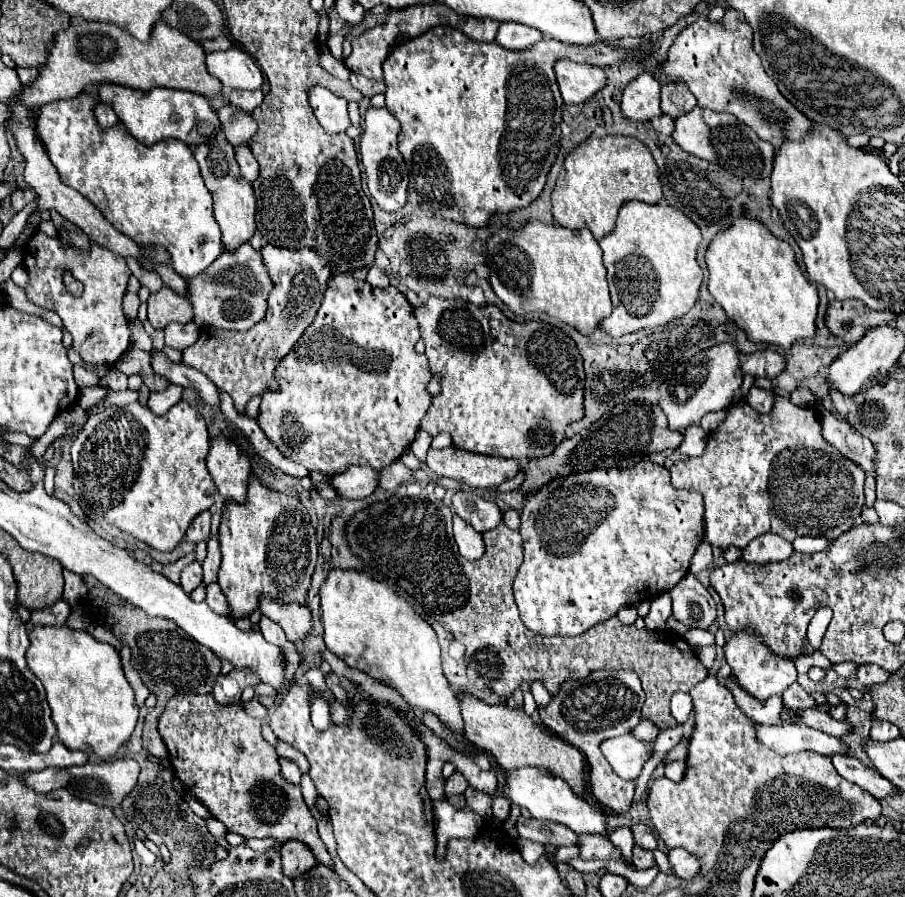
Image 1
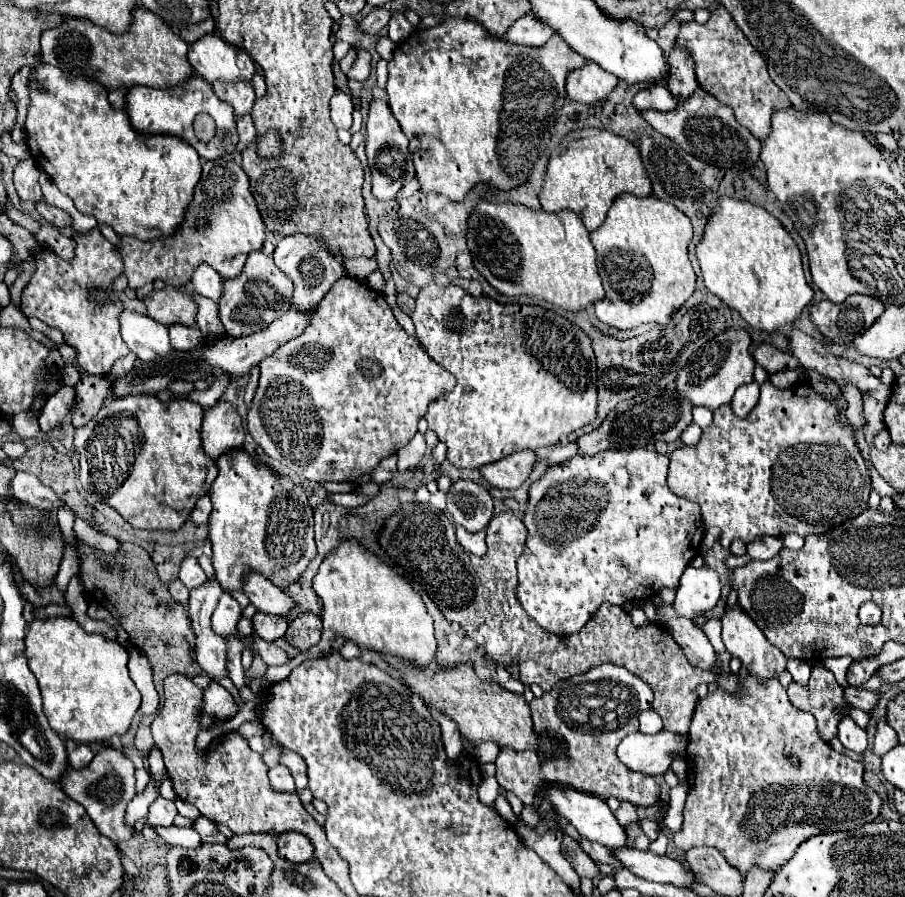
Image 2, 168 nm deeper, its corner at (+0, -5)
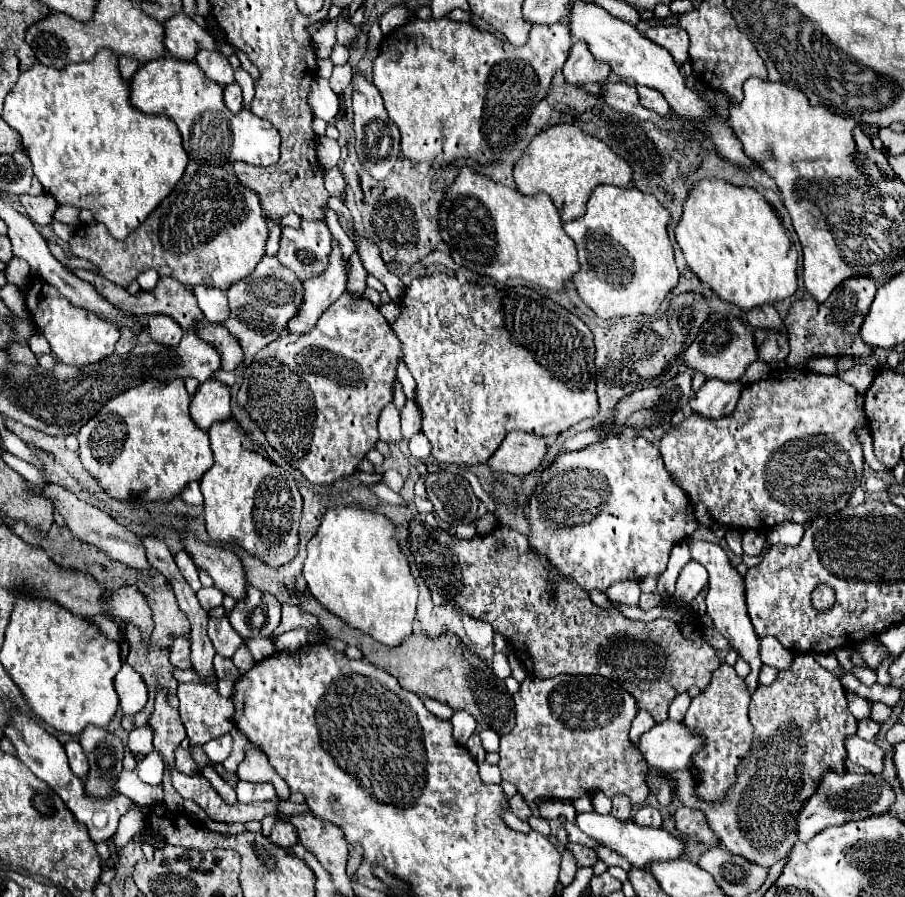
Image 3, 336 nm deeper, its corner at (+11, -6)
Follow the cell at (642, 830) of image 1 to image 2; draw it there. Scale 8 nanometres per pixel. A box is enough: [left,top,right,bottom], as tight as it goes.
[640,820,660,842]

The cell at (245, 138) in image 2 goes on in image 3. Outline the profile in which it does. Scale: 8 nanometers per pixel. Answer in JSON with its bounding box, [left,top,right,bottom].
[225,81,243,113]

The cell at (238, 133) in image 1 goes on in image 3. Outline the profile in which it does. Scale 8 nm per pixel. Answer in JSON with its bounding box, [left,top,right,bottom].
[195,49,233,85]

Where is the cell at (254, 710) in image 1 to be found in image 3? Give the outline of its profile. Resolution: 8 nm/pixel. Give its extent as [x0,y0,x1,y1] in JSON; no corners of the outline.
[169,637,191,669]

